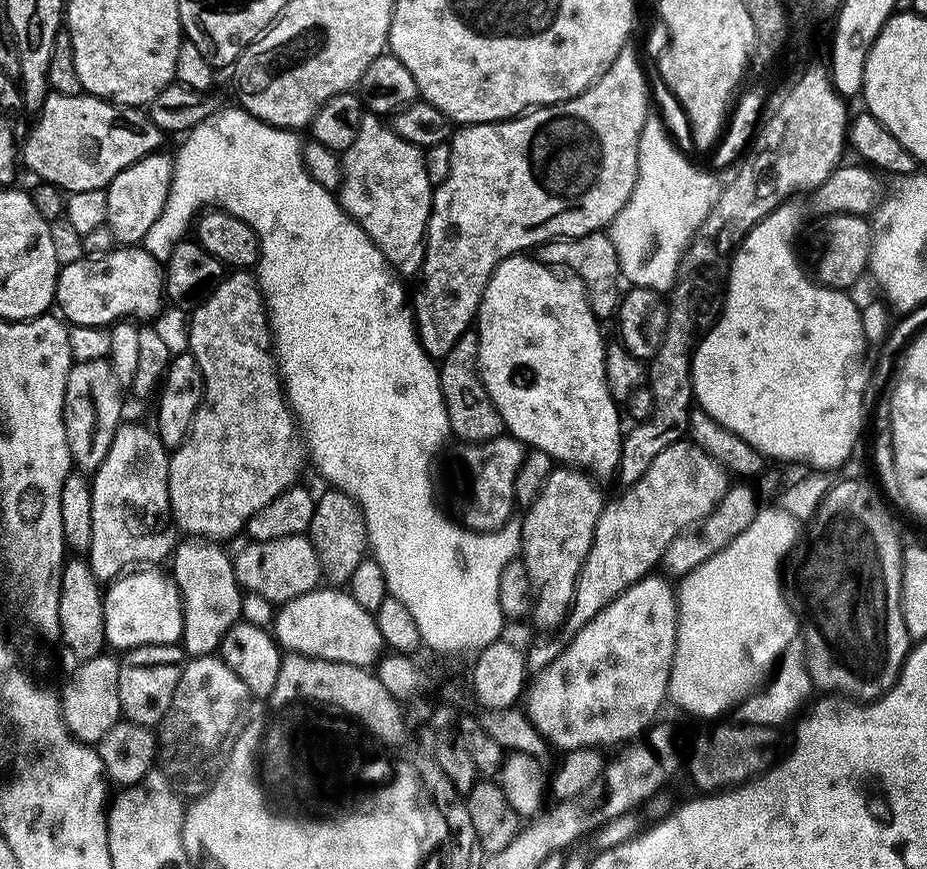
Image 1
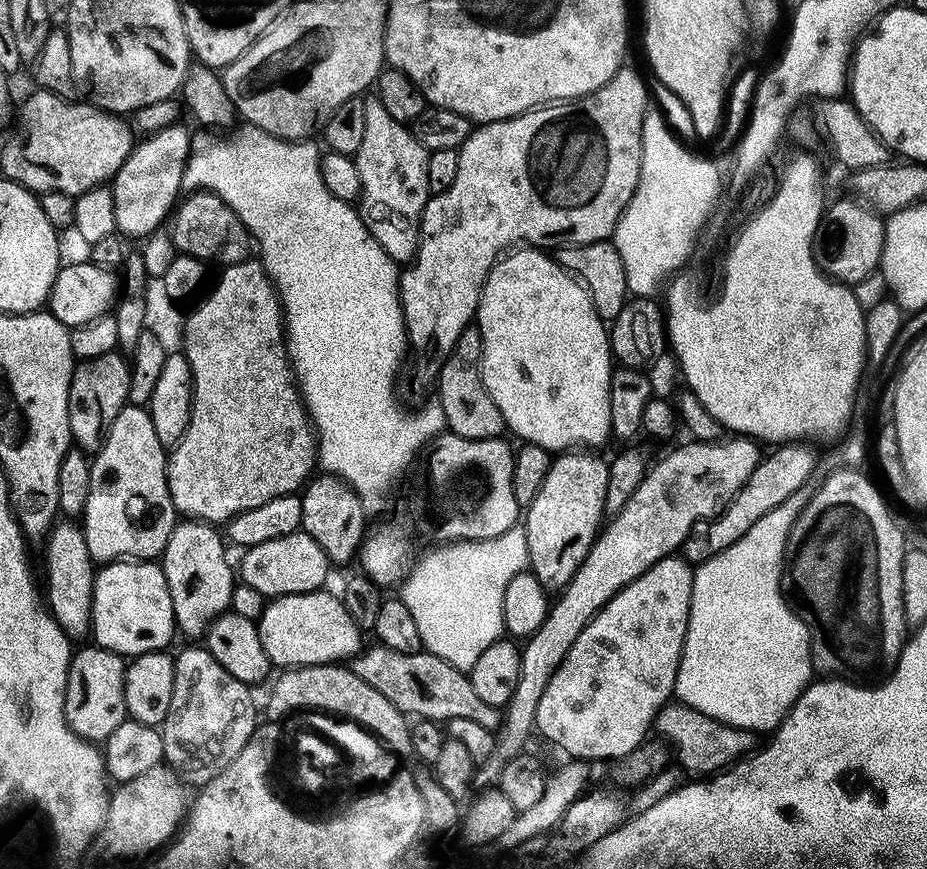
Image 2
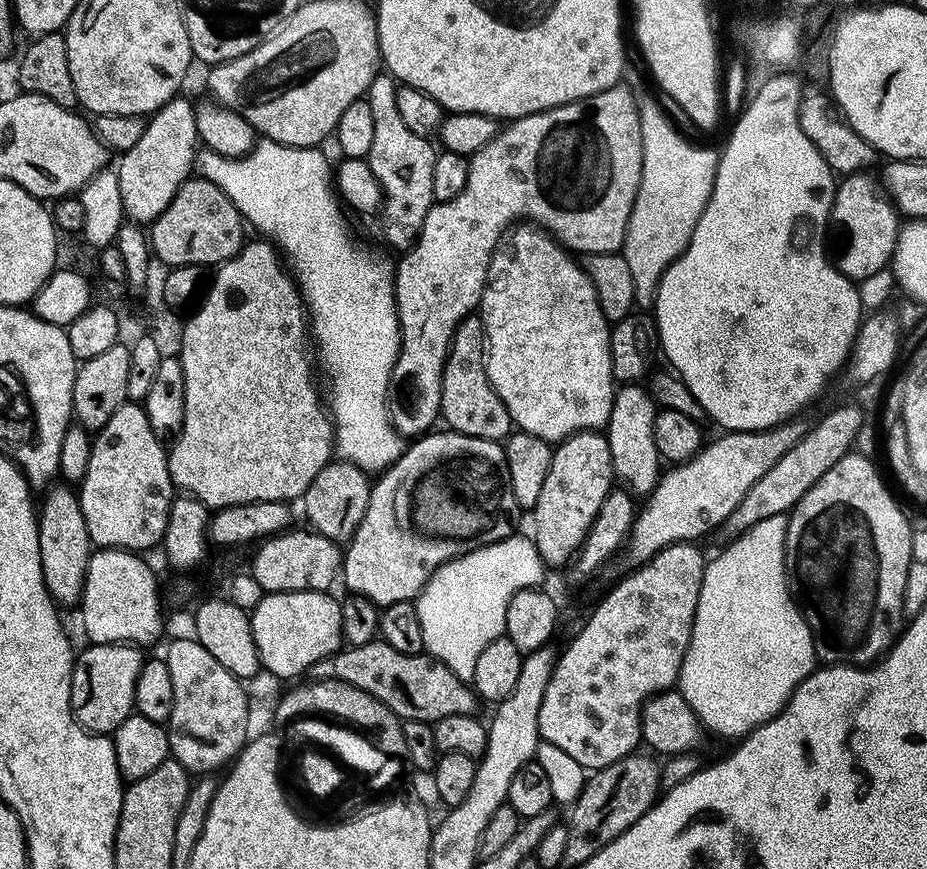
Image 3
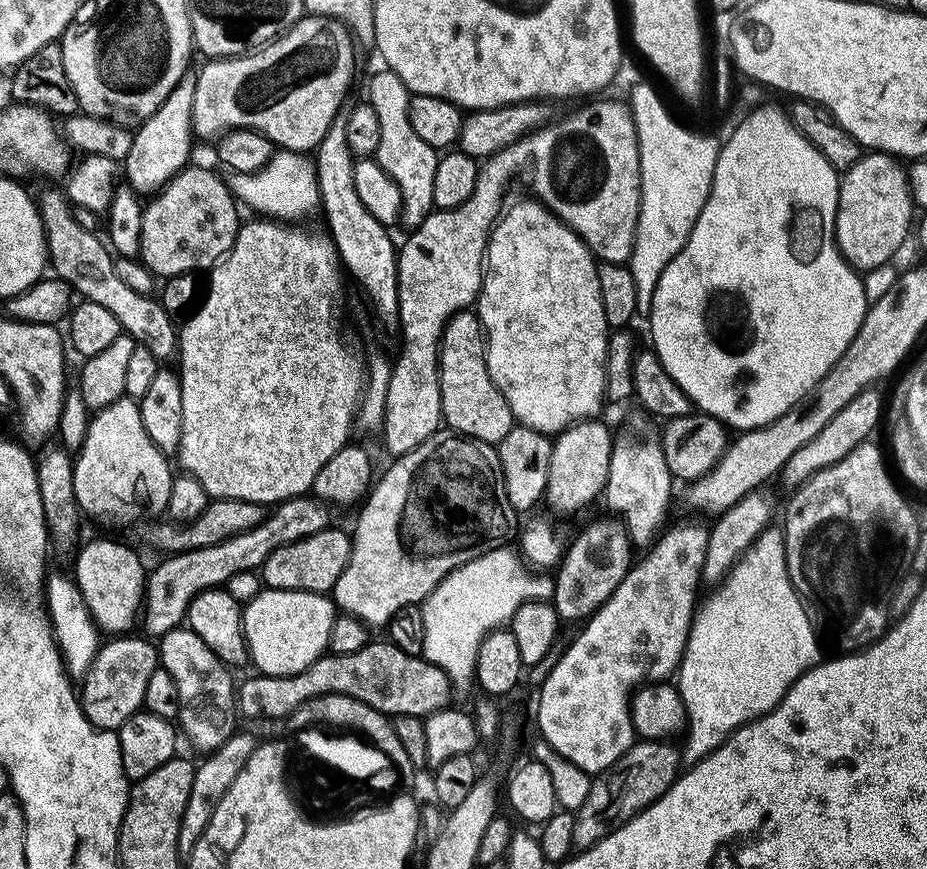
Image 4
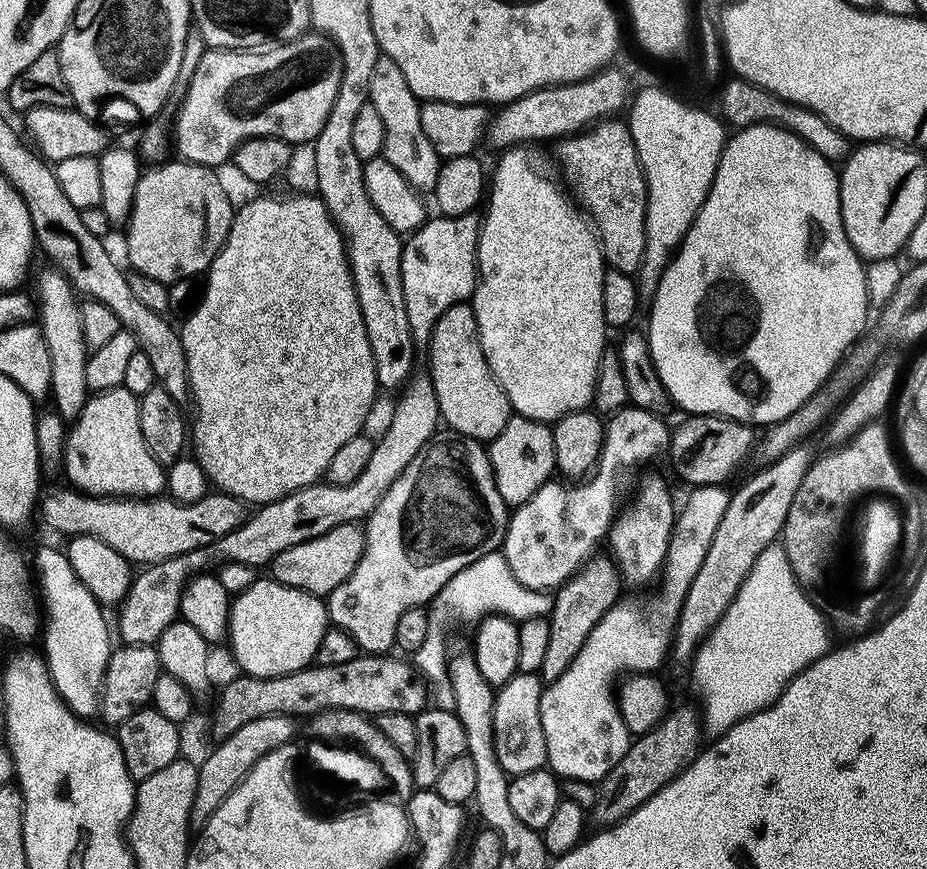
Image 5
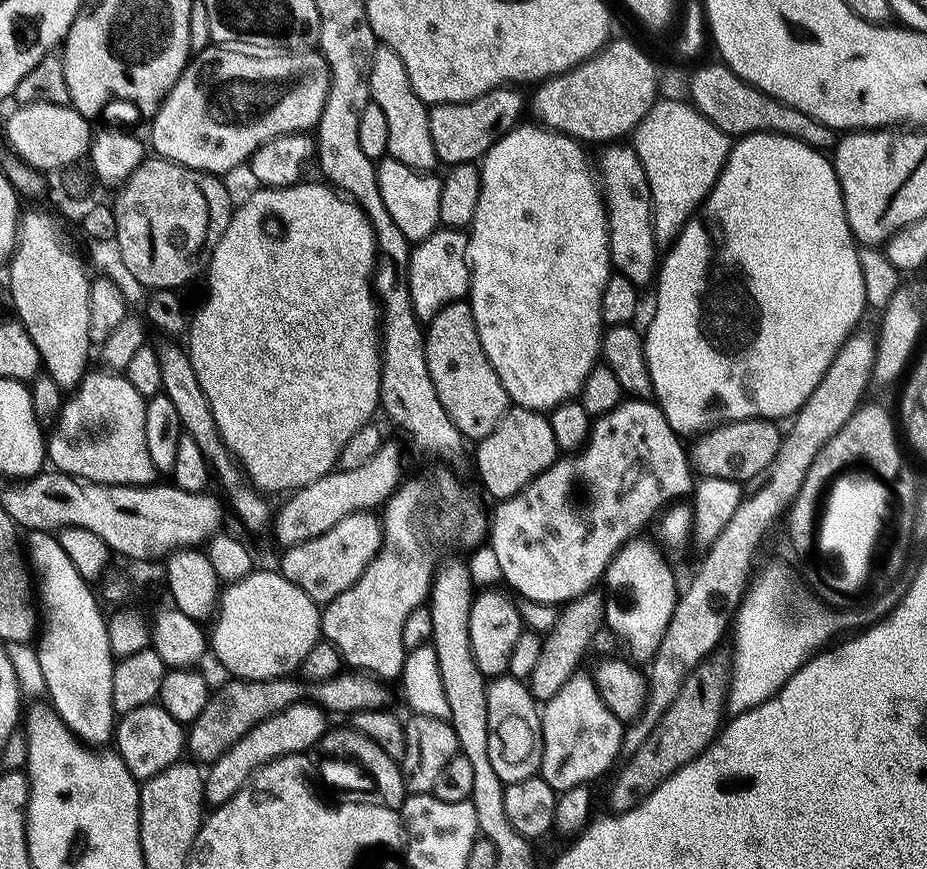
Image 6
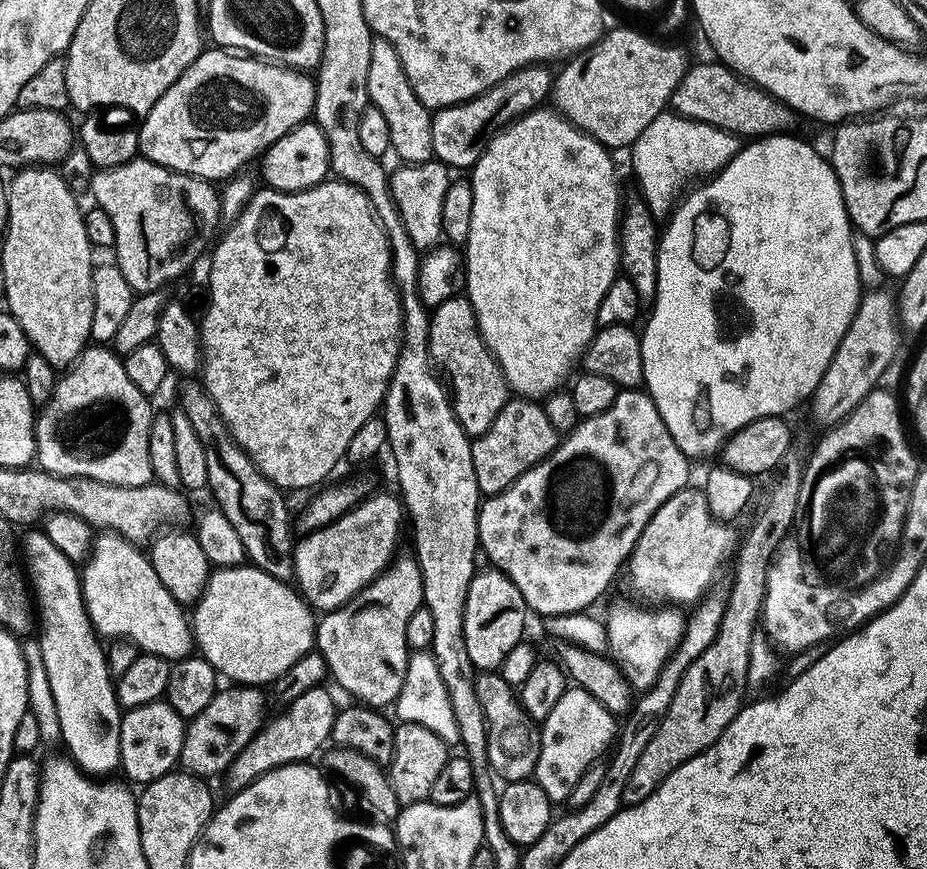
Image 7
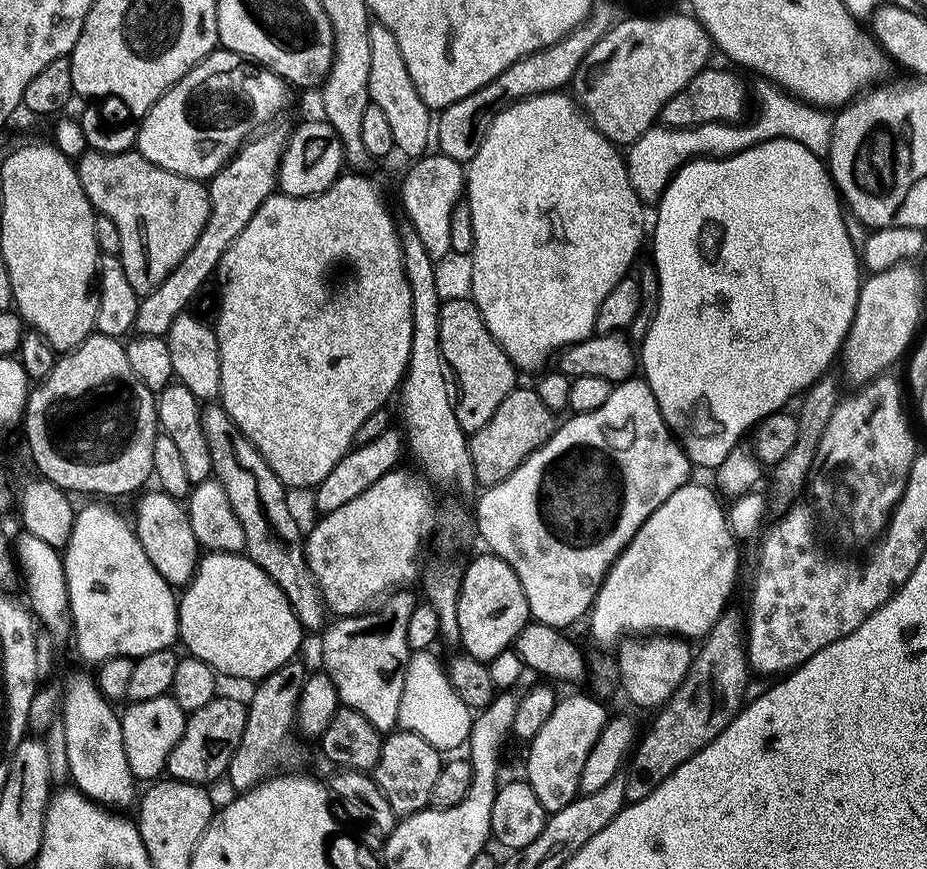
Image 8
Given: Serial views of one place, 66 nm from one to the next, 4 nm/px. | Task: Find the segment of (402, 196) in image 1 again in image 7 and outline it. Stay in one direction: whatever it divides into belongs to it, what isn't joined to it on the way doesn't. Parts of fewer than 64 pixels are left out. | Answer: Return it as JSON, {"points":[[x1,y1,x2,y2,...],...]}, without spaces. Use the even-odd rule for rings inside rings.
{"points":[[381,36,373,39,370,46,370,78,368,79,368,98,371,103,382,110,390,125,391,151,397,152,405,164,421,164,433,159,432,139,432,112,420,101,418,94,410,86,406,78,406,70,402,70,402,62,398,58,398,50,386,42]]}

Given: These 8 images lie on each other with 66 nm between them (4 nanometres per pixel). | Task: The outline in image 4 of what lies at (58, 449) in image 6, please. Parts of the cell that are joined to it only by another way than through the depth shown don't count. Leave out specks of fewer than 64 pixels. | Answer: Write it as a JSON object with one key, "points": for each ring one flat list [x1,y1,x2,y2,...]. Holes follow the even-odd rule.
{"points":[[127,398,115,400,89,419,84,445,75,453,72,469,76,504,87,517,90,515,96,520,109,520,112,524,136,524,139,520,151,521,163,517,168,510,174,475,174,469,168,464,171,464,169,457,164,456,154,442,150,442,150,434,146,434,146,426,142,426,139,403]]}

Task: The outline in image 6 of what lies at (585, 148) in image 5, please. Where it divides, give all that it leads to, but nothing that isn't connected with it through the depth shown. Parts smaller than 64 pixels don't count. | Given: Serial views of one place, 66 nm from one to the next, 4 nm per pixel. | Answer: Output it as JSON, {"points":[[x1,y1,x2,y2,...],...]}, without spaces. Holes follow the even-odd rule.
{"points":[[612,142,603,149,598,168,598,184,604,198,604,211,608,213,608,253,612,255,613,269,619,275,630,278,637,286,651,285,658,276,658,245,656,232,652,228,652,195,646,178,646,170,638,158,635,147,624,145,624,142]]}

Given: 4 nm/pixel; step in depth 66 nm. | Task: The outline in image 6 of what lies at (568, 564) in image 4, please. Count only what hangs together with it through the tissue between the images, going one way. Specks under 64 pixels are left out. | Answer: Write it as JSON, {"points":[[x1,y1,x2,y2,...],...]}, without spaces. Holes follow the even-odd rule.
{"points":[[600,590,584,592,578,598,568,601,559,609,556,624,546,633,540,642,540,653,536,659,534,670,530,670,527,678,527,685,532,696,538,702,547,702,570,682,570,678,577,675,580,659,588,652,592,639,599,634,600,628,605,627,604,602,605,593]]}

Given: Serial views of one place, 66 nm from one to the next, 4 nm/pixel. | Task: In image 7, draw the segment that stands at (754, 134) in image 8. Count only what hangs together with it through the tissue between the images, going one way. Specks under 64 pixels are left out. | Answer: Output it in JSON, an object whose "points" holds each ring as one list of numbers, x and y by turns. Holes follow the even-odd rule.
{"points":[[671,110,661,112,658,119,650,122,646,130,642,130,630,149,632,172,636,175,637,186,640,187,639,199,643,200,652,217,671,216,672,209,689,185,725,168,741,147,741,137,734,136,731,132,715,128,706,122,688,120]]}

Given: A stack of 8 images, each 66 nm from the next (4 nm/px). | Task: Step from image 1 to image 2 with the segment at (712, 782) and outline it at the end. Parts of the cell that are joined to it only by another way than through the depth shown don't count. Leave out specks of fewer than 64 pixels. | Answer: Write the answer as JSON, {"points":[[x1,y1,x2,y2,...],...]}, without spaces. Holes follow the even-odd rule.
{"points":[[669,702,661,708,656,716,654,732,670,749,675,763,680,763,679,767,685,773,693,772,693,777,696,778,711,778,735,766,745,757,751,756,758,748,757,733,724,724,721,720,679,702]]}

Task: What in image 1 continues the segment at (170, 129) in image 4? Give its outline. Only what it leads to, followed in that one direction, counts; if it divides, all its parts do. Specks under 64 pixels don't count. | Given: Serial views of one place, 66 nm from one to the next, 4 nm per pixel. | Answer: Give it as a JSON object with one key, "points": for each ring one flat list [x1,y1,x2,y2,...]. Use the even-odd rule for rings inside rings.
{"points":[[166,152,152,153,120,171,105,189,107,194,106,223,117,245,139,245,165,206,173,176,173,157]]}

